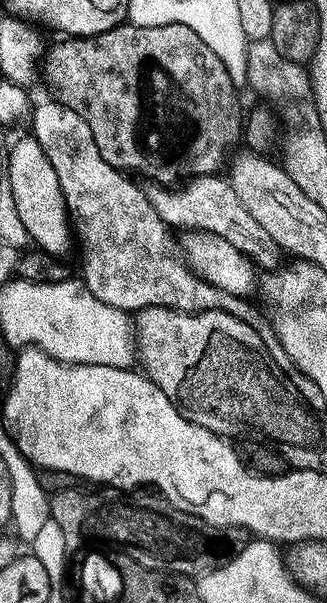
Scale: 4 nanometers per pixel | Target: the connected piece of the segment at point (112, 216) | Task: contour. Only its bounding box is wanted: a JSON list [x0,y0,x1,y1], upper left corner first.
[31,101,292,369]

